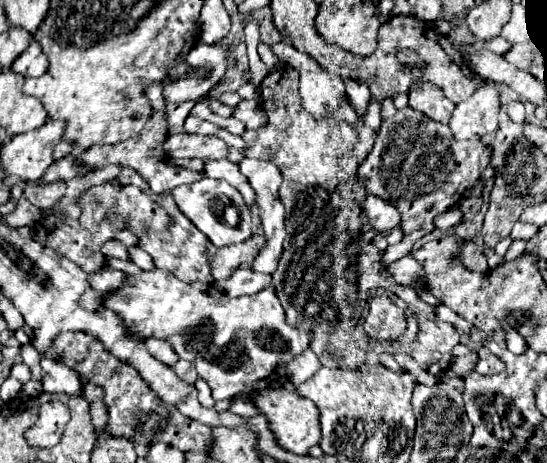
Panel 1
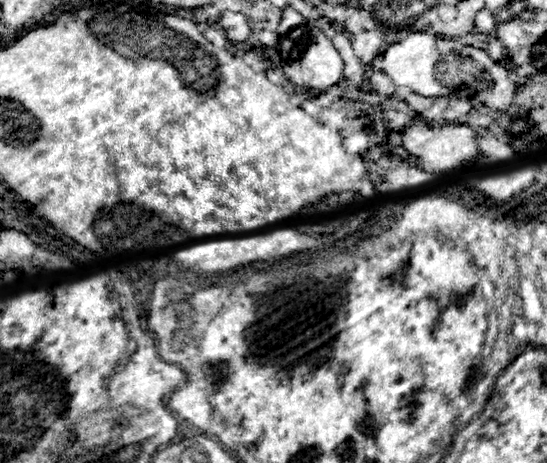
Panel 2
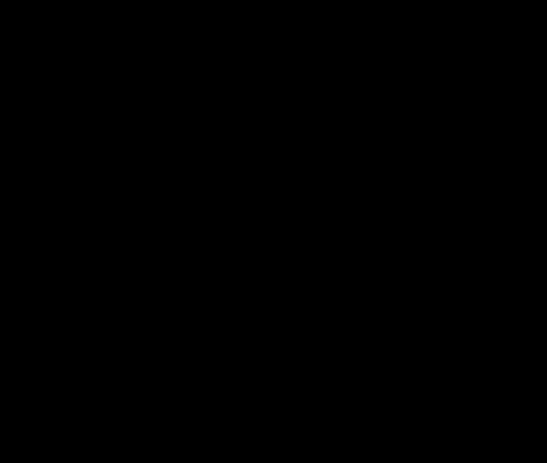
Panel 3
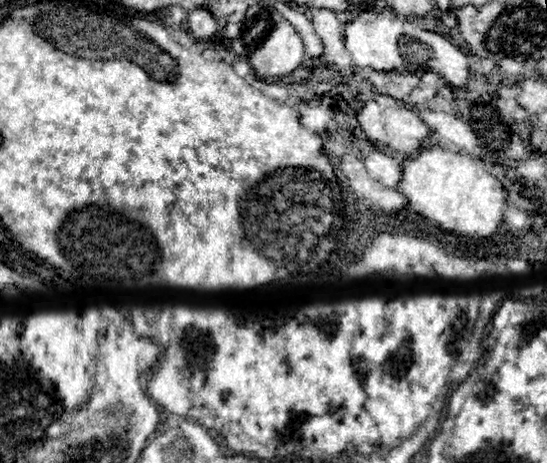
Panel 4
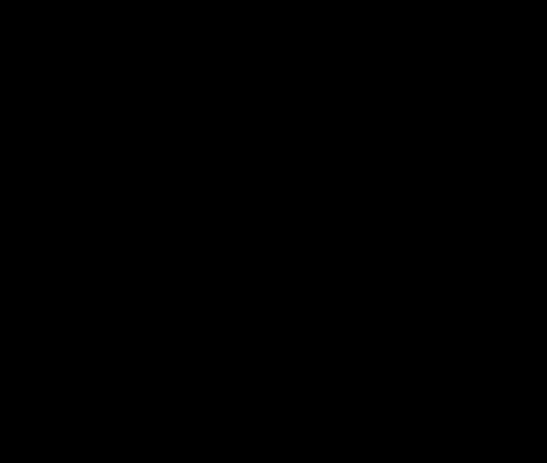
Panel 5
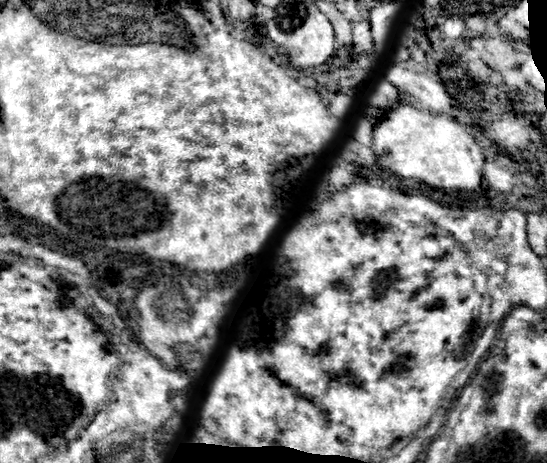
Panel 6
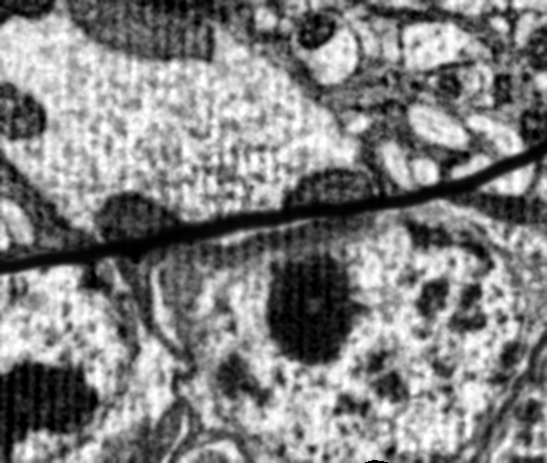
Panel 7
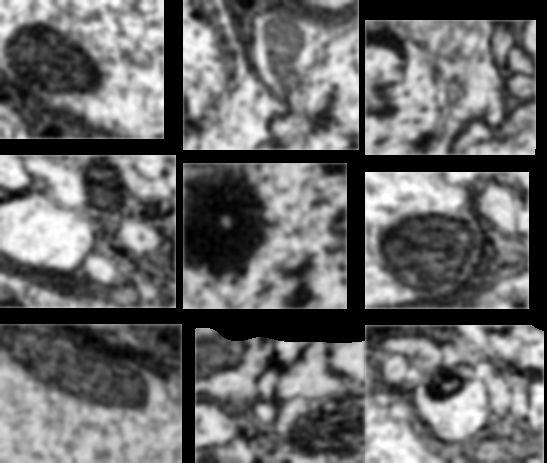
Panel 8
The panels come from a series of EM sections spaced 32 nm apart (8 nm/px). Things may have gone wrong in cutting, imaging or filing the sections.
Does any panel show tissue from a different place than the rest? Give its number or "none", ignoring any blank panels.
1

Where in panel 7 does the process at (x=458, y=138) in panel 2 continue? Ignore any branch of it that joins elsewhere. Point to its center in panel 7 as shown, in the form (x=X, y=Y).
(x=437, y=128)

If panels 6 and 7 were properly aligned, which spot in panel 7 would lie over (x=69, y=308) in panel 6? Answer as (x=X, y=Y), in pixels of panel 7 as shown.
(x=95, y=287)

